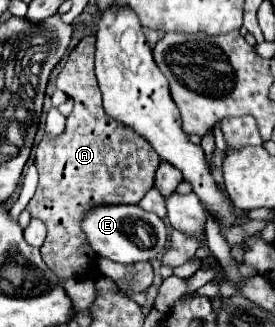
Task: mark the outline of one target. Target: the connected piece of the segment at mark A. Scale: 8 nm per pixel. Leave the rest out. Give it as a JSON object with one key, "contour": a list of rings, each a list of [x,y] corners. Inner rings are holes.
{"contour":[[[94,35],[84,37],[62,67],[56,87],[74,99],[74,109],[66,117],[64,133],[54,141],[44,137],[34,153],[40,183],[28,209],[32,217],[42,219],[48,227],[48,237],[40,251],[44,263],[60,281],[70,277],[84,279],[96,269],[98,257],[80,229],[84,213],[102,203],[138,203],[154,187],[154,175],[160,165],[158,153],[148,147],[144,137],[104,113],[102,93],[94,75],[94,45]]]}

